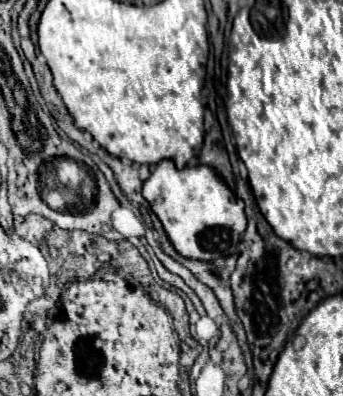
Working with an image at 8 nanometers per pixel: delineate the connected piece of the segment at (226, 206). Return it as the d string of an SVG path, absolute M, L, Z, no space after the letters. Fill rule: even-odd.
M162 160L152 168L150 178L144 182L142 196L150 202L152 210L158 214L170 242L174 248L190 260L204 260L204 262L214 262L216 258L228 258L234 254L236 246L240 244L244 230L246 230L246 214L244 214L244 202L228 188L228 184L220 178L216 168L212 166L192 166L192 168L182 168L178 170L174 162Z

